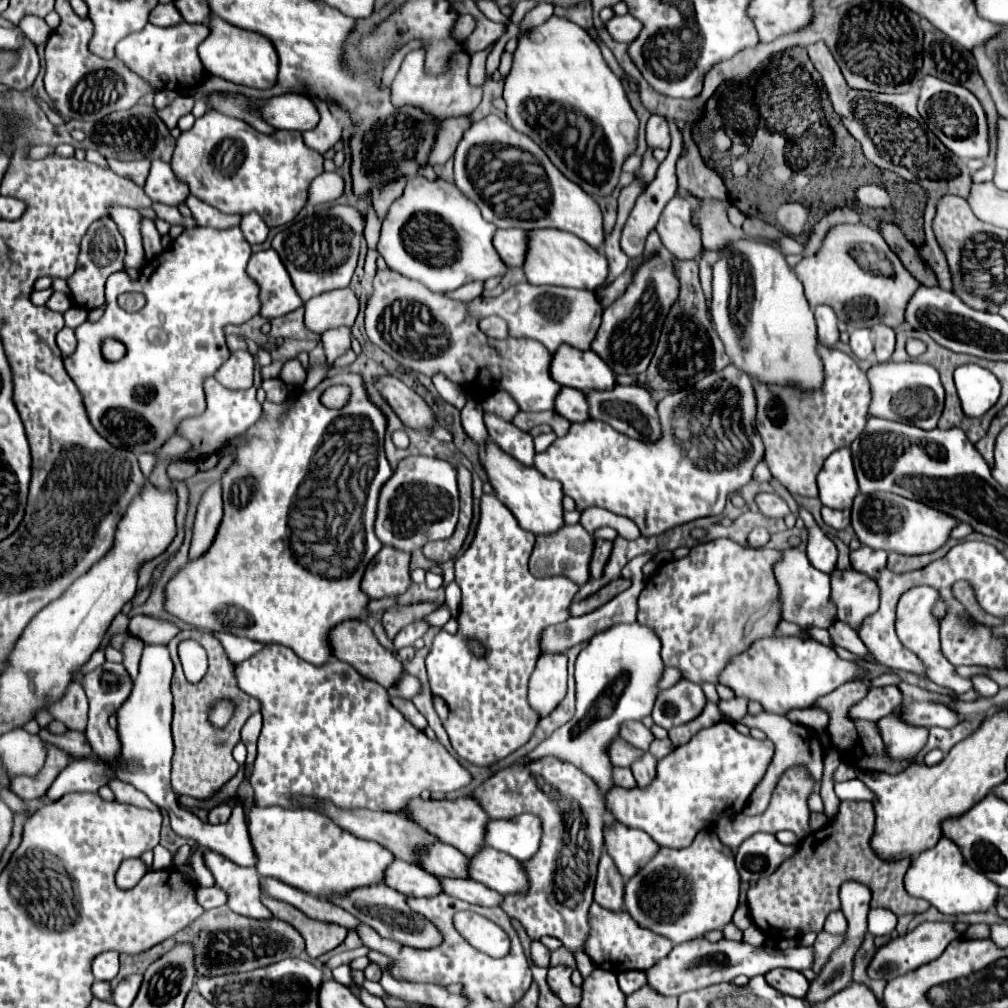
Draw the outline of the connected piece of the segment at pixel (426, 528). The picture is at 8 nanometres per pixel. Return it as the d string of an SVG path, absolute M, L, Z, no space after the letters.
M408 456L382 486L376 514L376 536L384 546L402 552L420 550L430 540L446 540L458 522L456 470L450 462L430 456Z

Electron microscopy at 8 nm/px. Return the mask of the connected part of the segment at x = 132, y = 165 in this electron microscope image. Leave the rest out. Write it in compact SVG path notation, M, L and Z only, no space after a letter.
M148 158L134 160L134 162L108 160L108 164L110 164L110 170L114 170L114 174L120 174L122 178L130 178L138 186L144 186L146 176L148 176L148 170L150 170L150 160Z

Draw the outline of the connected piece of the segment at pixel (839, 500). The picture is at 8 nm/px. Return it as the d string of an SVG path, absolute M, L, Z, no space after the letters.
M840 448L828 456L818 474L818 488L824 506L836 510L852 508L854 496L858 494L858 482L852 470L852 458L848 448Z

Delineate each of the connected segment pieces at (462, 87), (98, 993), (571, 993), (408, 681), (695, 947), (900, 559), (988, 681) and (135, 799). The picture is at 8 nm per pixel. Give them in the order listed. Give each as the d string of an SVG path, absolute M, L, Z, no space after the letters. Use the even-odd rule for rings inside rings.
M412 50L406 54L400 66L400 72L396 74L390 86L392 104L394 106L416 106L422 112L436 118L438 122L444 122L454 116L466 116L482 100L482 88L474 88L468 84L468 66L470 66L470 56L466 52L460 52L454 56L454 66L450 66L446 74L430 76L424 72L424 50Z
M94 982L92 994L94 994L98 1000L110 1000L110 998L112 998L112 988L110 988L108 982Z
M550 966L548 968L548 986L564 1004L578 1006L582 992L578 986L574 986L570 982L570 976L572 976L570 966Z
M402 674L400 682L396 682L396 686L392 686L392 690L388 690L388 694L392 698L408 698L408 700L418 692L420 692L420 682L410 674Z
M698 938L692 942L682 942L676 944L674 950L668 954L668 958L662 958L652 966L652 970L646 970L646 984L652 986L658 994L664 996L680 996L690 990L700 990L712 984L720 982L732 982L736 976L744 974L748 978L766 974L772 968L792 968L792 970L806 970L812 966L812 948L796 946L788 950L780 948L768 948L768 946L752 946L744 940L734 942L734 940L718 940L718 942L708 942L706 938Z
M948 542L944 548L940 548L932 554L922 554L922 556L900 556L900 554L892 552L892 554L888 554L888 568L892 572L910 572L916 568L924 568L924 566L928 566L928 562L942 558L948 552L948 548L952 548L952 544L954 542Z
M984 674L972 676L972 686L980 696L994 696L998 692L998 684L992 678L984 676Z
M112 780L112 782L110 782L110 788L112 788L112 792L116 794L116 800L118 800L118 802L132 804L132 806L140 806L140 808L148 808L148 810L158 810L156 804L152 804L142 792L138 792L138 790L132 788L130 784Z

